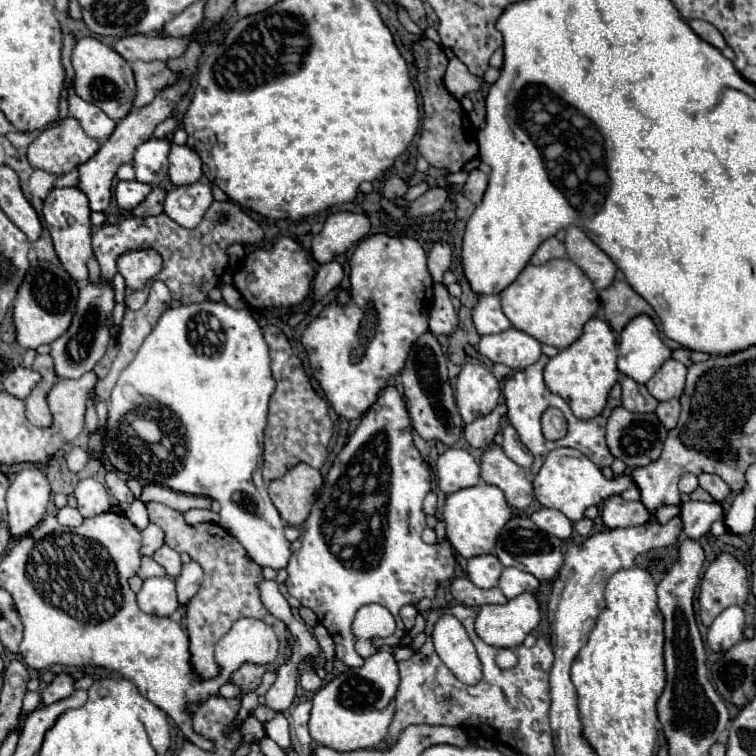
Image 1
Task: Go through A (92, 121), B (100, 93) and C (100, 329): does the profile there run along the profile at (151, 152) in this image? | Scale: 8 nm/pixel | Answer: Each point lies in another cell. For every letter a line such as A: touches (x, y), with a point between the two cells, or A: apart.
A: apart
B: apart
C: apart

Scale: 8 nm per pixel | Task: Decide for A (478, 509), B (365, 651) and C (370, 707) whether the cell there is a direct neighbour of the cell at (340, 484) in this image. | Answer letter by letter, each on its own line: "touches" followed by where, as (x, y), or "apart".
A: touches (449, 542)
B: touches (378, 638)
C: touches (358, 666)

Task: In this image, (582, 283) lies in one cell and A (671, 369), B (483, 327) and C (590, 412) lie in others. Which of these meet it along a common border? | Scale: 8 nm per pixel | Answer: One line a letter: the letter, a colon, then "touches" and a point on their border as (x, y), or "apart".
A: apart
B: touches (504, 312)
C: touches (581, 333)

